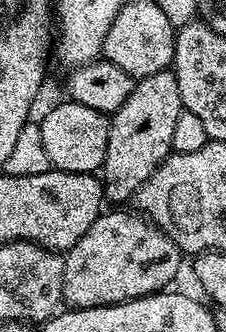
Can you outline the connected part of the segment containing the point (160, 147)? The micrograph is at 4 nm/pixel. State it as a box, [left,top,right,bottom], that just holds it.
[100,71,183,206]

